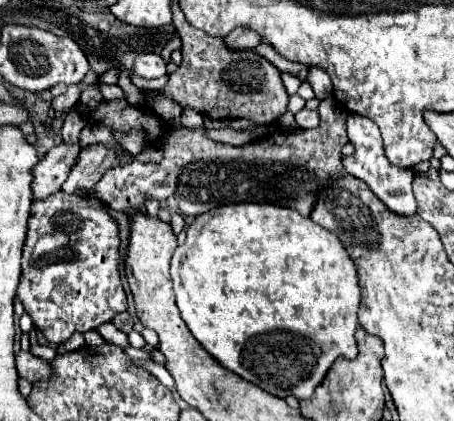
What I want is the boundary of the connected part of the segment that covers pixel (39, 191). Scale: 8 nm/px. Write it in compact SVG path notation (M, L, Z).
M59 143L33 167L33 183L31 183L33 199L49 197L61 189L79 151L81 151L79 145Z

